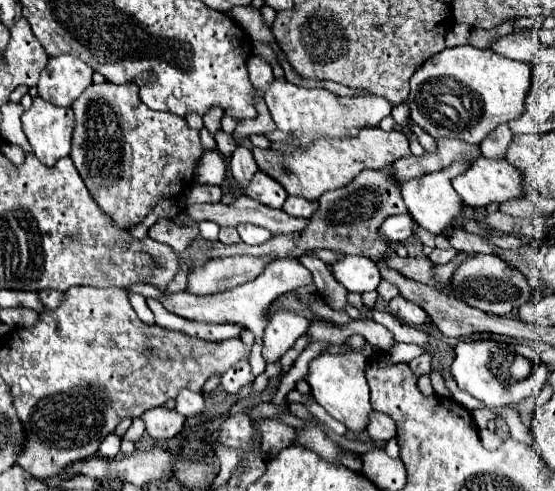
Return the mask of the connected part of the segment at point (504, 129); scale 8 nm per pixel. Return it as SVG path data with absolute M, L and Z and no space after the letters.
M504 123L498 129L494 129L482 143L480 143L480 151L484 157L504 157L508 145L512 143L514 133L510 131L510 127Z

